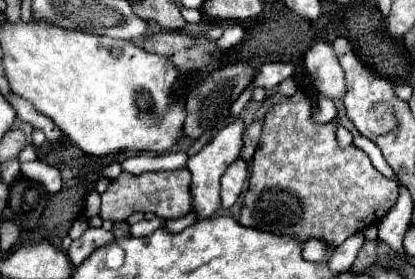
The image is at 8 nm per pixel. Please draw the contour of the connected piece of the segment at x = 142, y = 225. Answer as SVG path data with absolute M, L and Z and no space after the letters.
M161 218L141 220L141 222L131 226L131 236L149 236L149 234L153 234L155 230L159 230L163 226L165 226L165 220L161 220Z

